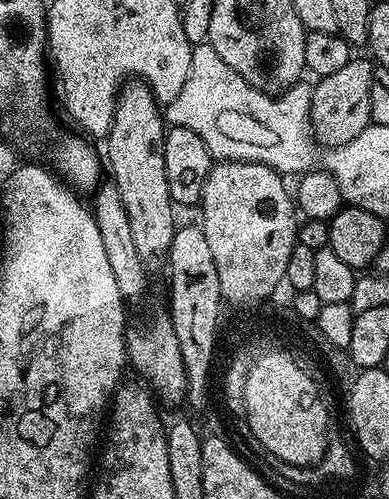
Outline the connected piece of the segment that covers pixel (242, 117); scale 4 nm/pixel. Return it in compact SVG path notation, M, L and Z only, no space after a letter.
M210 43L192 46L189 77L173 102L166 104L168 124L193 129L209 149L212 160L249 161L272 167L284 177L302 176L319 159L320 144L311 131L310 86L300 81L282 95L266 95L249 85L237 69L229 69Z

